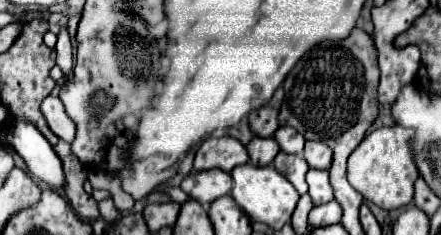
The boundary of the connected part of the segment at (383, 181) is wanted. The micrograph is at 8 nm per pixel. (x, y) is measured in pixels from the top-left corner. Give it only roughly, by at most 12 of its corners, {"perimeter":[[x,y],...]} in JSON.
{"perimeter":[[411,129],[369,133],[347,177],[385,211],[413,201]]}

